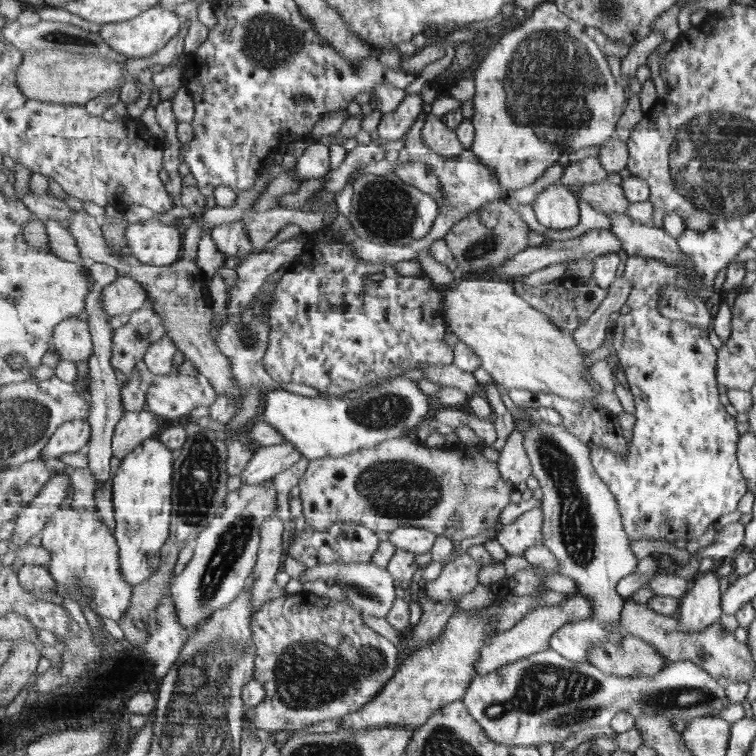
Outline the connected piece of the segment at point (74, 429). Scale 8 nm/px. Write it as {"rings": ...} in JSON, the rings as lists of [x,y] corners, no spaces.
{"rings":[[[71,420],[62,424],[48,445],[42,451],[47,458],[61,458],[65,454],[79,452],[92,439],[92,426],[89,420]]]}

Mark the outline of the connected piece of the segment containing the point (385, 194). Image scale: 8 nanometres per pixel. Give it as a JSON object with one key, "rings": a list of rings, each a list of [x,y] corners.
{"rings":[[[364,173],[356,178],[354,196],[348,216],[357,236],[368,241],[389,244],[409,245],[429,235],[439,216],[435,200],[417,188],[406,184],[396,173],[376,176]]]}

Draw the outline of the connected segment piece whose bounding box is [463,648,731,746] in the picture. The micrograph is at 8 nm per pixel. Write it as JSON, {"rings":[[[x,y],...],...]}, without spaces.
{"rings":[[[549,648],[509,666],[503,666],[499,671],[485,677],[475,677],[463,701],[471,716],[483,726],[483,730],[491,739],[509,746],[538,746],[545,742],[552,742],[555,745],[565,742],[569,736],[585,728],[611,726],[611,721],[619,711],[631,712],[636,719],[642,714],[669,716],[670,719],[673,717],[694,719],[717,714],[731,703],[725,696],[724,688],[719,686],[719,682],[712,678],[711,674],[690,661],[671,662],[667,669],[651,677],[622,678],[607,674],[591,663],[573,663],[571,659]]]}

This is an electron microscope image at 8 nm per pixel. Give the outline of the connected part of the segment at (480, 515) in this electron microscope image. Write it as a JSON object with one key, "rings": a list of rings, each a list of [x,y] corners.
{"rings":[[[411,437],[391,438],[373,448],[339,458],[312,460],[300,480],[300,496],[305,522],[316,530],[328,530],[335,522],[365,522],[364,526],[375,531],[381,538],[399,528],[418,527],[428,529],[449,541],[459,541],[464,545],[482,540],[486,532],[497,525],[503,509],[511,504],[511,494],[516,485],[503,478],[499,462],[491,462],[477,446],[467,446],[458,442],[454,446],[441,449],[428,448]]]}

